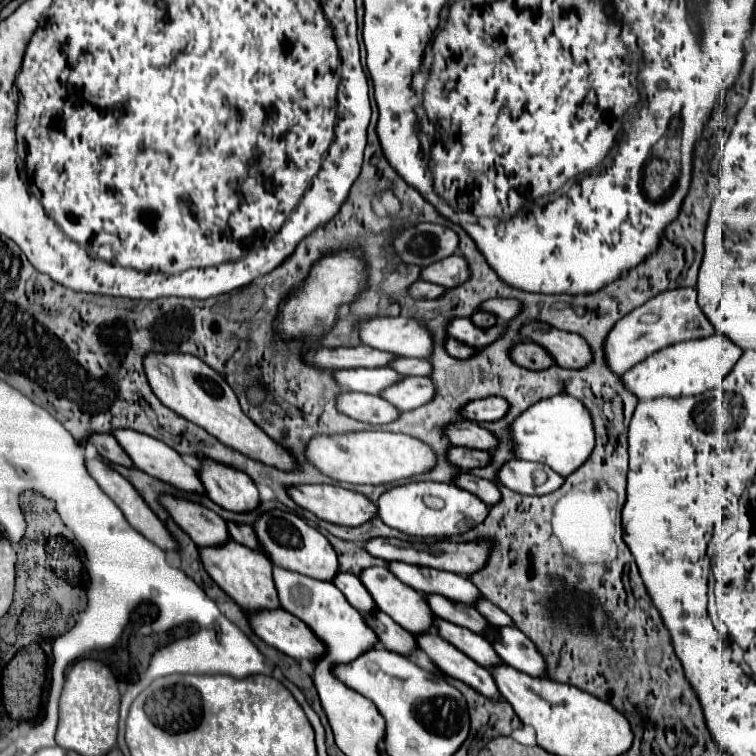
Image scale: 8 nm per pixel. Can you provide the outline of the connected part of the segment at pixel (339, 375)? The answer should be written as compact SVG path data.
M390 367L382 369L342 369L334 373L336 381L350 391L362 391L380 395L386 387L400 383L404 377L400 373L394 373Z

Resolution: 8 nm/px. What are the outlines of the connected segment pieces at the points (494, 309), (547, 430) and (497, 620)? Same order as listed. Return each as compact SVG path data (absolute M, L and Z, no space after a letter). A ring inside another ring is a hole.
M490 299L480 309L494 313L498 321L510 321L522 311L522 303L518 299Z
M568 393L542 399L536 405L532 405L528 411L524 411L512 423L512 439L514 439L516 457L524 461L544 463L562 477L574 473L590 457L596 445L590 411L586 409L586 405L582 405L582 401L570 397Z
M480 599L480 601L476 603L476 609L478 609L494 627L506 627L506 625L512 625L512 627L514 627L514 623L510 621L510 617L508 617L506 613L502 613L502 609L498 609L494 603L490 603L490 601L486 601L486 599Z

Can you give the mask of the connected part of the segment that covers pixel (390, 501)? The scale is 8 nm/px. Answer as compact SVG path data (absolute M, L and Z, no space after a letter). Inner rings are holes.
M408 483L408 485L400 485L400 487L392 487L390 491L386 491L380 499L378 499L378 517L406 533L412 537L450 537L450 535L460 535L466 533L468 529L476 527L478 523L482 523L488 517L490 507L486 503L482 503L474 493L466 491L466 489L458 489L456 485L448 485L448 483ZM426 497L440 497L444 501L442 509L432 509L426 505Z

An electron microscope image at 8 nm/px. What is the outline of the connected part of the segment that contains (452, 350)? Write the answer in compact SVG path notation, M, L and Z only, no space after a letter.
M448 339L446 349L452 357L458 357L458 359L470 359L478 351L476 347L470 347L470 345L466 345L462 341L456 341L456 339Z

